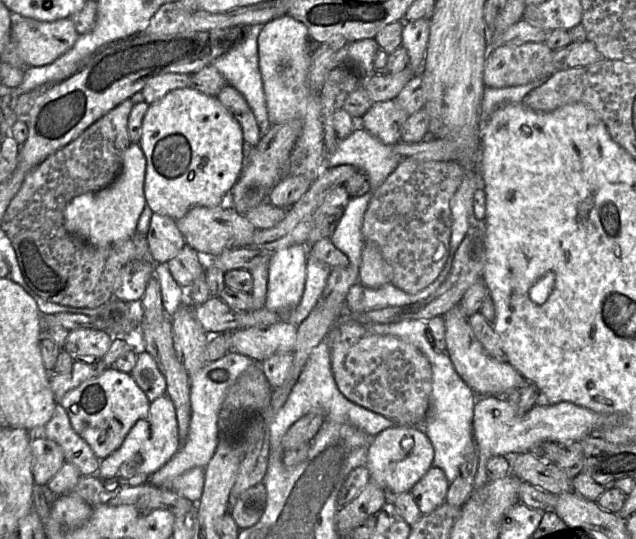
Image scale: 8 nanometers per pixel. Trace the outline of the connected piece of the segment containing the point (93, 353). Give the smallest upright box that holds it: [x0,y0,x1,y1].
[63,328,113,362]

